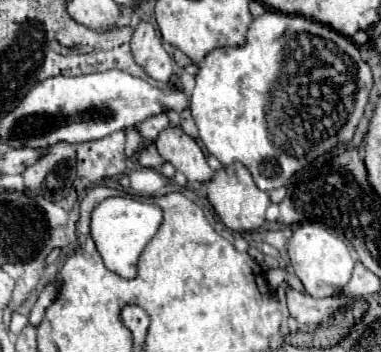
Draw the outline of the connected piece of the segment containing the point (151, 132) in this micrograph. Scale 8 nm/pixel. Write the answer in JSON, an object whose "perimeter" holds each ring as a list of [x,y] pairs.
{"perimeter":[[[159,113],[159,115],[149,117],[147,121],[143,121],[143,125],[139,125],[137,131],[139,131],[139,135],[141,135],[147,143],[151,143],[151,141],[157,139],[159,131],[163,131],[163,129],[167,129],[167,127],[169,127],[167,115],[165,115],[165,113]]]}

